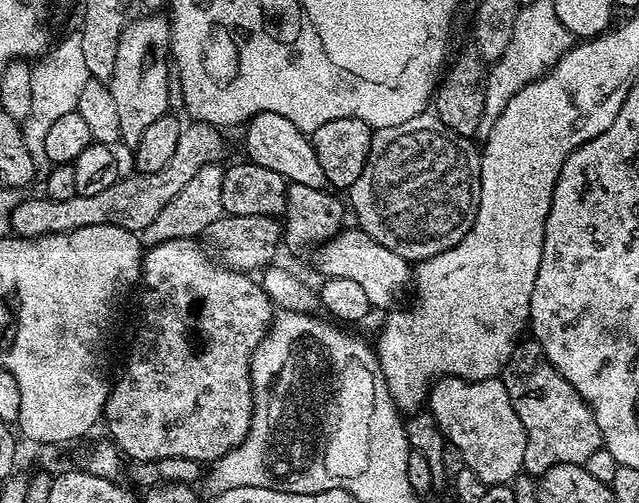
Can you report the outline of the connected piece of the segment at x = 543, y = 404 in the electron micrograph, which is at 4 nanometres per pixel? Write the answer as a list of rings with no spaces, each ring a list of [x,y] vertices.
[[[524,338],[516,345],[512,351],[512,356],[504,364],[502,379],[505,384],[506,393],[509,394],[510,405],[514,412],[521,419],[522,427],[526,434],[526,452],[523,471],[533,478],[539,478],[544,475],[546,470],[550,470],[559,464],[579,464],[583,466],[586,458],[594,454],[604,443],[602,434],[598,430],[598,422],[594,418],[592,409],[588,403],[554,370],[554,366],[544,357],[542,346],[531,338]]]

